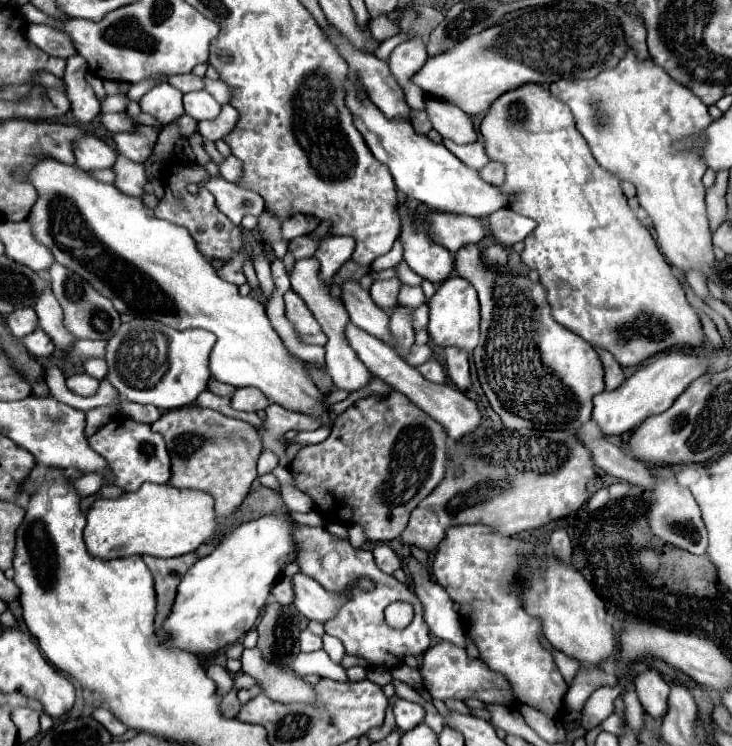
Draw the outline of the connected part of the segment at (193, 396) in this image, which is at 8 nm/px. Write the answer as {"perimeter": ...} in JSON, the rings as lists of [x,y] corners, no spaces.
{"perimeter":[[[135,318],[121,324],[107,344],[107,378],[123,400],[175,410],[193,404],[207,388],[207,380],[211,378],[207,358],[213,344],[215,336],[207,330],[173,330],[157,320]]]}

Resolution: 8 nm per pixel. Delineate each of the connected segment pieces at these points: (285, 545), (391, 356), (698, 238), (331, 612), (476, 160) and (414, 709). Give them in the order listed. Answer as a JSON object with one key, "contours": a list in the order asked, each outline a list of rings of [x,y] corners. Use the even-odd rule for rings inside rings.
{"contours":[[[[269,514],[241,524],[205,558],[195,562],[177,588],[177,598],[159,636],[173,646],[197,656],[215,652],[243,638],[255,624],[271,588],[287,564],[295,562],[293,530],[297,522],[289,514]]],[[[351,322],[345,326],[345,338],[347,338],[349,346],[355,350],[355,354],[359,356],[359,360],[369,368],[369,372],[375,378],[385,380],[397,392],[409,396],[413,400],[413,404],[417,404],[423,412],[427,412],[431,418],[435,418],[445,428],[449,438],[457,440],[457,438],[463,438],[465,434],[471,434],[475,428],[479,428],[481,414],[477,410],[477,404],[473,400],[469,400],[461,390],[457,390],[455,386],[449,386],[449,384],[439,386],[433,382],[425,382],[425,378],[421,378],[417,368],[409,366],[391,346],[387,346],[379,338],[371,336],[369,332],[353,326]]],[[[627,50],[627,56],[613,70],[605,70],[595,78],[587,80],[565,78],[553,82],[549,90],[557,100],[569,104],[577,120],[577,130],[589,142],[595,160],[605,170],[617,174],[621,180],[629,180],[635,184],[639,204],[653,220],[659,248],[669,260],[669,264],[683,268],[683,272],[709,270],[713,266],[715,256],[705,212],[705,188],[701,184],[707,166],[705,162],[701,162],[701,154],[697,154],[697,150],[673,150],[673,142],[679,142],[687,136],[701,136],[701,130],[709,126],[709,122],[713,122],[707,112],[707,106],[689,88],[669,78],[669,74],[661,70],[655,62],[637,62],[633,50]]],[[[295,574],[291,578],[293,582],[293,592],[295,592],[295,600],[293,606],[309,620],[319,620],[319,622],[327,622],[329,618],[335,616],[337,608],[343,604],[343,594],[333,594],[327,592],[319,582],[315,582],[313,578],[305,576],[305,574]]],[[[443,140],[443,144],[445,144],[463,164],[467,164],[467,166],[473,168],[473,170],[481,170],[481,168],[489,162],[489,158],[487,158],[487,154],[485,154],[485,148],[483,148],[479,142],[471,142],[471,144],[459,146],[459,144],[455,144],[455,142]]],[[[395,698],[393,714],[395,714],[397,728],[401,728],[401,730],[411,730],[425,718],[425,710],[421,704],[415,704],[415,702],[409,702],[403,698]]]]}

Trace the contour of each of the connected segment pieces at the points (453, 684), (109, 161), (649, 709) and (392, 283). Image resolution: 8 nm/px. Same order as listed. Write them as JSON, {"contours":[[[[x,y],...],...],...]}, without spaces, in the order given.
{"contours":[[[[439,642],[423,654],[421,674],[425,678],[427,692],[439,700],[445,700],[445,698],[457,698],[457,700],[479,698],[481,702],[495,702],[495,704],[505,704],[505,706],[509,706],[511,700],[515,700],[509,682],[501,674],[489,670],[485,666],[485,662],[479,658],[469,660],[463,648],[449,646],[449,642]]],[[[85,136],[75,144],[75,158],[81,170],[101,170],[101,168],[113,168],[117,152],[109,148],[109,144],[103,142],[101,138]]],[[[649,668],[641,670],[633,682],[635,682],[637,696],[645,712],[651,718],[663,718],[667,710],[669,684],[655,670],[649,670]]],[[[397,278],[393,280],[377,280],[373,282],[369,294],[373,298],[373,302],[383,308],[383,310],[393,310],[399,302],[397,302],[397,294],[399,294],[401,282]]]]}

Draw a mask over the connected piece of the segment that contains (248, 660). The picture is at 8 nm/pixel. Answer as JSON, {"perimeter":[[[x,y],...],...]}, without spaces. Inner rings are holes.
{"perimeter":[[[257,648],[243,650],[241,656],[243,672],[257,678],[261,684],[263,694],[269,694],[271,700],[289,704],[289,702],[315,702],[313,686],[299,680],[293,672],[285,672],[277,664],[269,664],[261,658],[261,652]]]}

